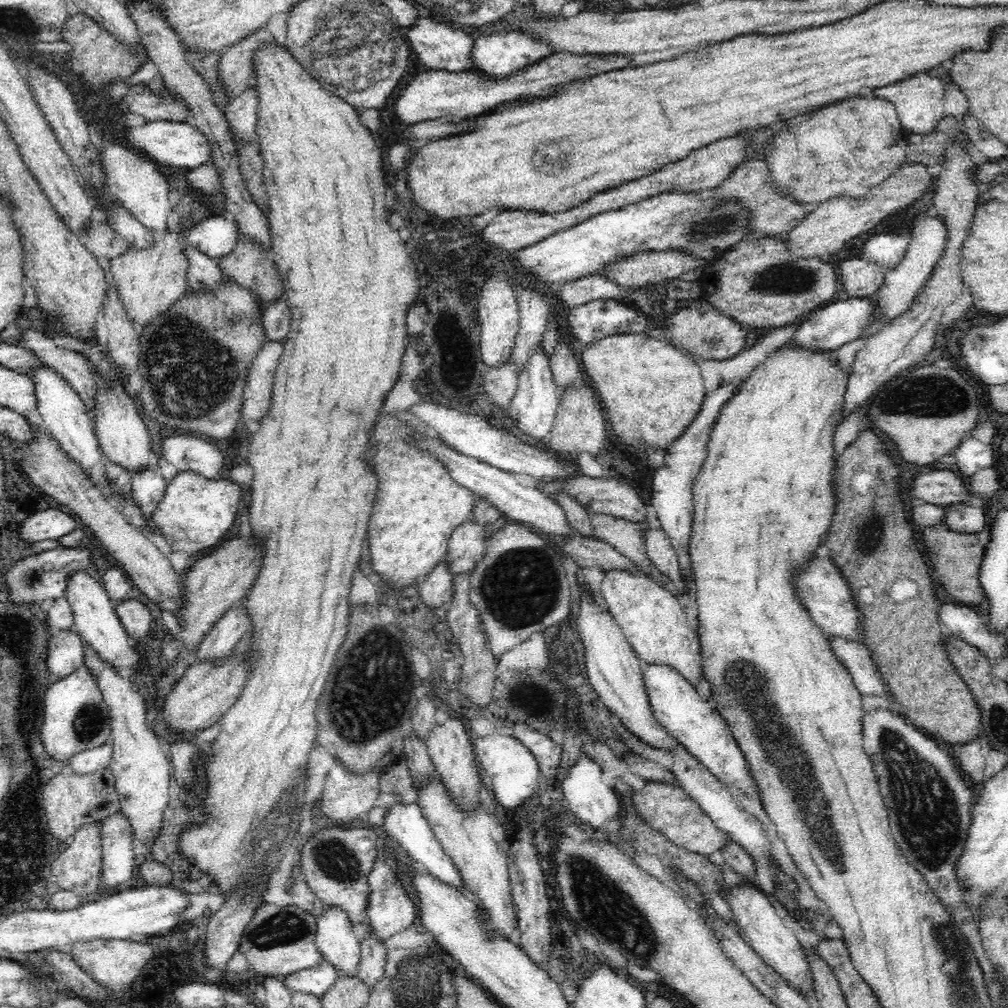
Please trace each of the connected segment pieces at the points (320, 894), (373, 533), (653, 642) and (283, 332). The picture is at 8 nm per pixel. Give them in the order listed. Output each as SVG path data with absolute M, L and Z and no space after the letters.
M335 826L320 831L313 830L300 852L301 878L290 884L289 893L298 908L320 916L326 907L337 906L347 912L352 924L367 917L371 894L368 875L374 866L381 841L381 831L373 827L354 828Z
M396 416L378 418L377 424L372 428L373 448L368 452L369 464L373 465L374 473L378 474L377 493L367 530L371 567L395 590L408 586L414 580L423 579L438 563L444 561L450 535L462 522L473 520L474 503L477 499L470 489L454 483L450 470L437 460L433 452L417 446L412 448L404 442L412 430L412 426L404 424Z
M610 569L604 573L601 591L607 610L622 628L636 656L646 664L669 664L696 687L702 674L699 632L688 626L678 597L644 574L634 576L621 569Z
M282 294L280 300L266 304L262 311L262 324L266 334L266 341L284 342L290 333L291 312L290 307Z

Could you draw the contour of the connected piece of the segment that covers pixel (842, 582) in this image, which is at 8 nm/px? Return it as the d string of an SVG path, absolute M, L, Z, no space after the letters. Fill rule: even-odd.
M820 548L809 560L809 566L797 576L797 595L801 603L809 612L810 620L818 627L823 628L828 635L840 636L854 642L862 642L865 638L865 629L862 628L862 616L857 609L856 600L853 600L852 588L849 581L842 576L840 569L833 563L832 558L824 558Z

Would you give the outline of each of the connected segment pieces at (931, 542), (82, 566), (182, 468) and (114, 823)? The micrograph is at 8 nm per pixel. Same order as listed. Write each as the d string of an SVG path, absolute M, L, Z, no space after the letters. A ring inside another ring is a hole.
M944 523L924 527L922 532L929 567L933 568L938 584L945 588L956 602L964 602L964 605L984 602L985 592L982 590L980 570L985 552L984 544L980 544L978 535L950 530Z
M76 546L76 548L56 547L34 556L28 556L28 558L22 558L22 560L19 559L4 575L4 590L7 591L10 604L18 606L22 602L32 604L32 602L41 603L48 598L50 600L60 598L68 588L69 576L76 571L87 571L90 566L89 558L88 548Z
M175 433L164 439L162 455L180 472L194 472L208 480L222 477L224 456L210 439Z
M120 811L100 822L103 847L101 887L114 889L132 878L137 863L133 852L134 832L129 819Z

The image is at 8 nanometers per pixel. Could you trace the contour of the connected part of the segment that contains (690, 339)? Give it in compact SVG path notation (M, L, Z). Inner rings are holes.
M696 302L692 308L682 308L682 310L676 310L672 316L670 316L670 320L668 320L668 324L670 324L670 328L668 330L662 330L664 334L662 334L662 340L670 340L672 338L672 344L676 347L682 346L684 350L688 350L688 352L694 352L694 354L700 354L702 358L712 358L712 361L722 362L724 360L728 360L728 358L734 357L734 354L739 354L740 350L746 346L746 334L748 333L748 328L746 328L747 332L742 330L740 326L740 322L734 322L732 316L726 316L725 313L719 312L717 308L714 308L712 304L709 302Z

